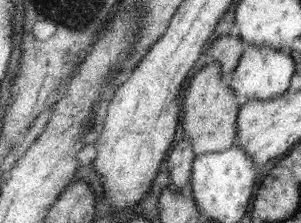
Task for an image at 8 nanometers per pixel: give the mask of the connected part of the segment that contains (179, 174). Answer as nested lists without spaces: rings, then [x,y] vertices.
[[[185,135],[172,149],[167,161],[172,189],[181,191],[190,184],[193,177],[193,162],[196,157],[192,141],[188,139],[188,135]]]

